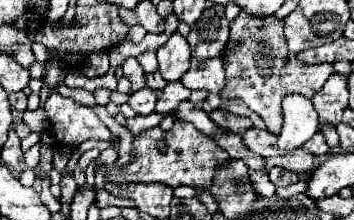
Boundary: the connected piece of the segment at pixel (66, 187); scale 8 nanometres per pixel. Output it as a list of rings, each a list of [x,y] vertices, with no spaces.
[[[72,176],[63,177],[60,182],[61,198],[72,198],[78,186]]]

